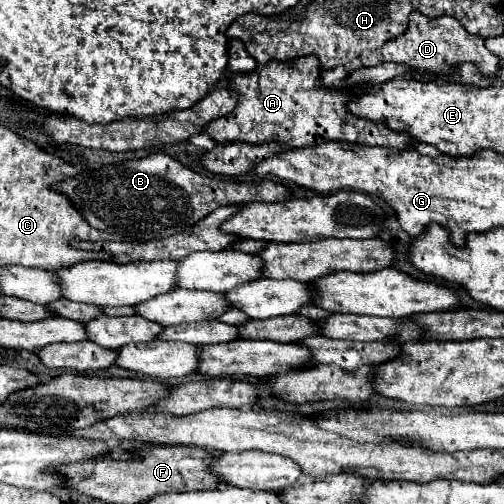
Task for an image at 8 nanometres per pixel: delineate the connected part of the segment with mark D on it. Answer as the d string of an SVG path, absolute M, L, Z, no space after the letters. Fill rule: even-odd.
M413 11L409 15L409 27L405 33L389 39L385 45L381 45L375 51L363 53L361 57L361 65L365 67L373 67L383 61L395 61L395 63L413 67L417 71L427 71L435 75L449 75L449 67L465 63L465 61L477 63L485 75L495 73L501 65L501 59L495 57L491 51L487 51L483 37L467 33L467 29L459 21L455 21L455 17L443 15L437 19L429 19L419 11Z

